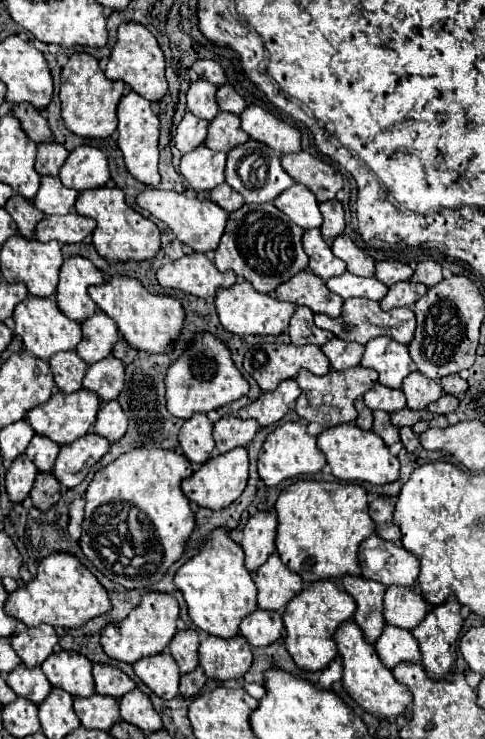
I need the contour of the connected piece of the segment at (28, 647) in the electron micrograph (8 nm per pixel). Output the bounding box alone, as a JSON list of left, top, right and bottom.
[11,623,57,667]

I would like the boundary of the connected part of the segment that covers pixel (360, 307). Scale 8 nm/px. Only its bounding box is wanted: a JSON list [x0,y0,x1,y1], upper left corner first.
[315,299,415,345]

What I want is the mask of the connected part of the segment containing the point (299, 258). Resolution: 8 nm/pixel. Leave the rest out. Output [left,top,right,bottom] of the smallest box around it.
[215,203,307,293]

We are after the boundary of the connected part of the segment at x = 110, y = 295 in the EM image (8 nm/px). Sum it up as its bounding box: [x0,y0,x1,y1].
[89,277,185,353]

